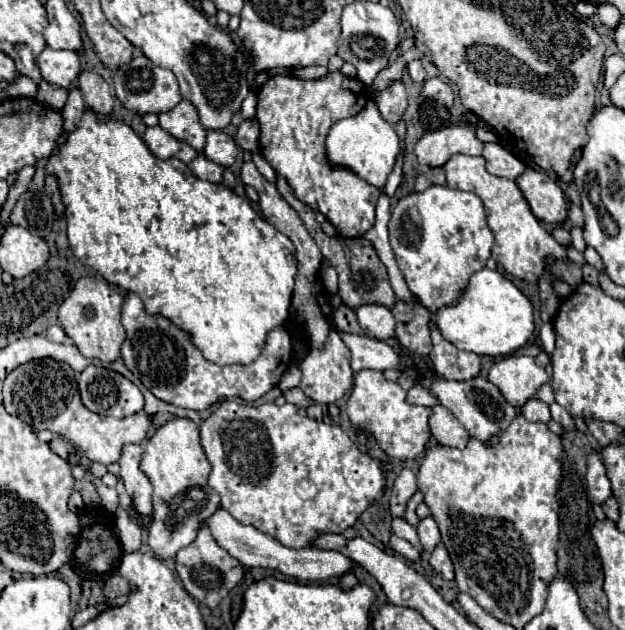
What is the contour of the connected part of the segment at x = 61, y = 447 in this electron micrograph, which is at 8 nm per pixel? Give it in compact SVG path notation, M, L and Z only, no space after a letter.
M58 435L52 439L50 449L52 449L56 455L64 457L64 459L68 459L68 457L70 457L70 445L68 445L68 443L66 443L62 437L58 437Z

